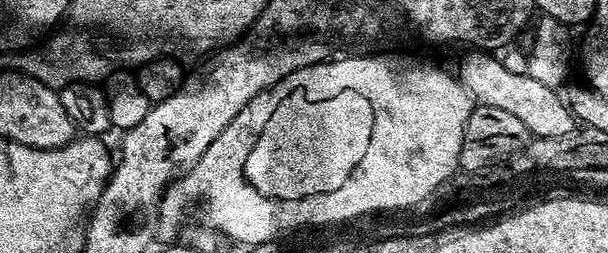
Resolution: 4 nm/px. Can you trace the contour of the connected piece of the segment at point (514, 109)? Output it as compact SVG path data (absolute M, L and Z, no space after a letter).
M468 51L460 61L458 80L476 105L510 111L510 115L517 117L522 127L526 127L533 138L563 139L566 134L577 128L578 122L571 108L557 90L546 87L546 83L538 83L538 79L534 79L528 72L514 75L514 71L509 71L503 60L491 52Z

